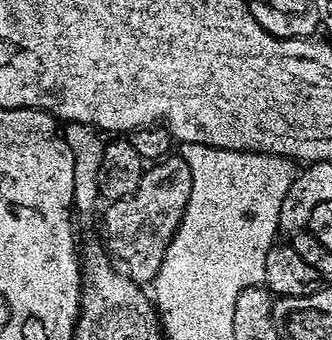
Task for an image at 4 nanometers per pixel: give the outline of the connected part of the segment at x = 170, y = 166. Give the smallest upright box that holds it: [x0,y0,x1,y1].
[104,156,190,284]

